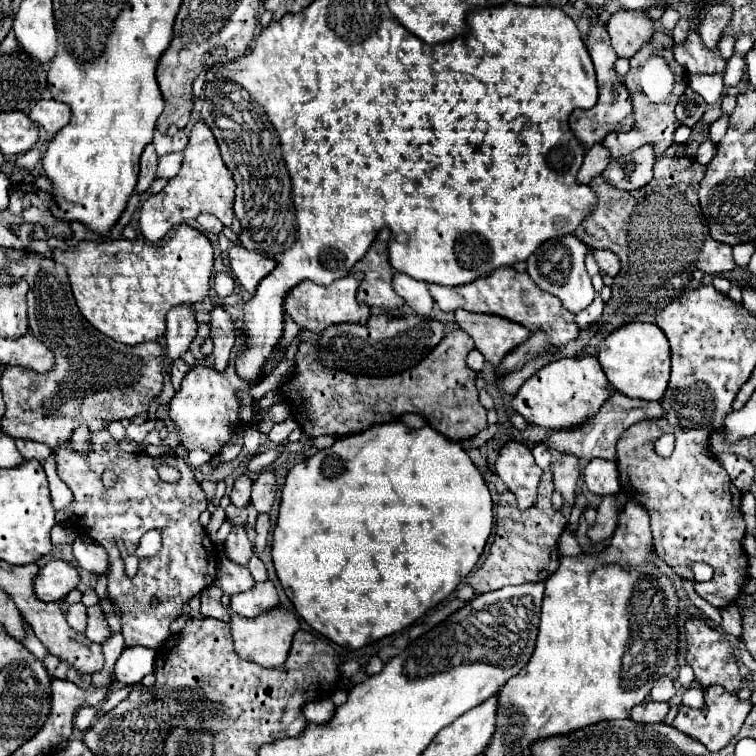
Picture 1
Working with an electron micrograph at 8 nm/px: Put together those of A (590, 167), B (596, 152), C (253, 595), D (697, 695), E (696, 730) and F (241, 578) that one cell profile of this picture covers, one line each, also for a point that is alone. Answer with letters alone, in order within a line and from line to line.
A B
C
D
E
F

